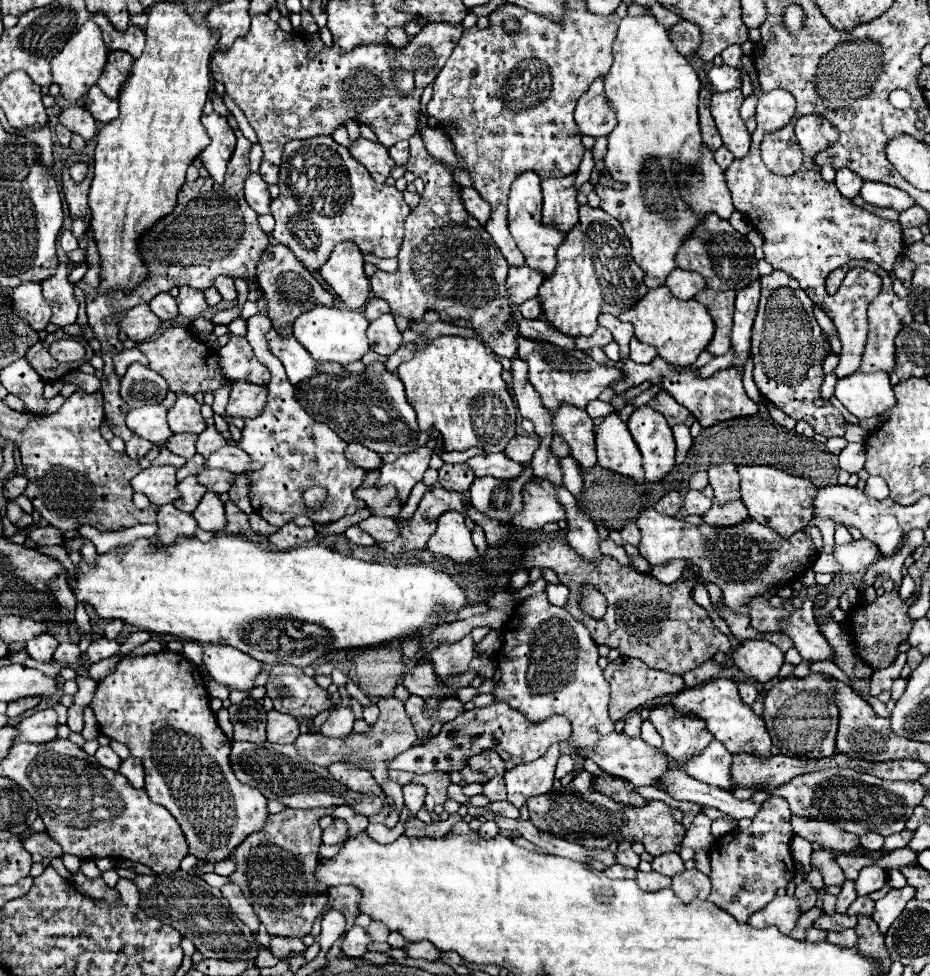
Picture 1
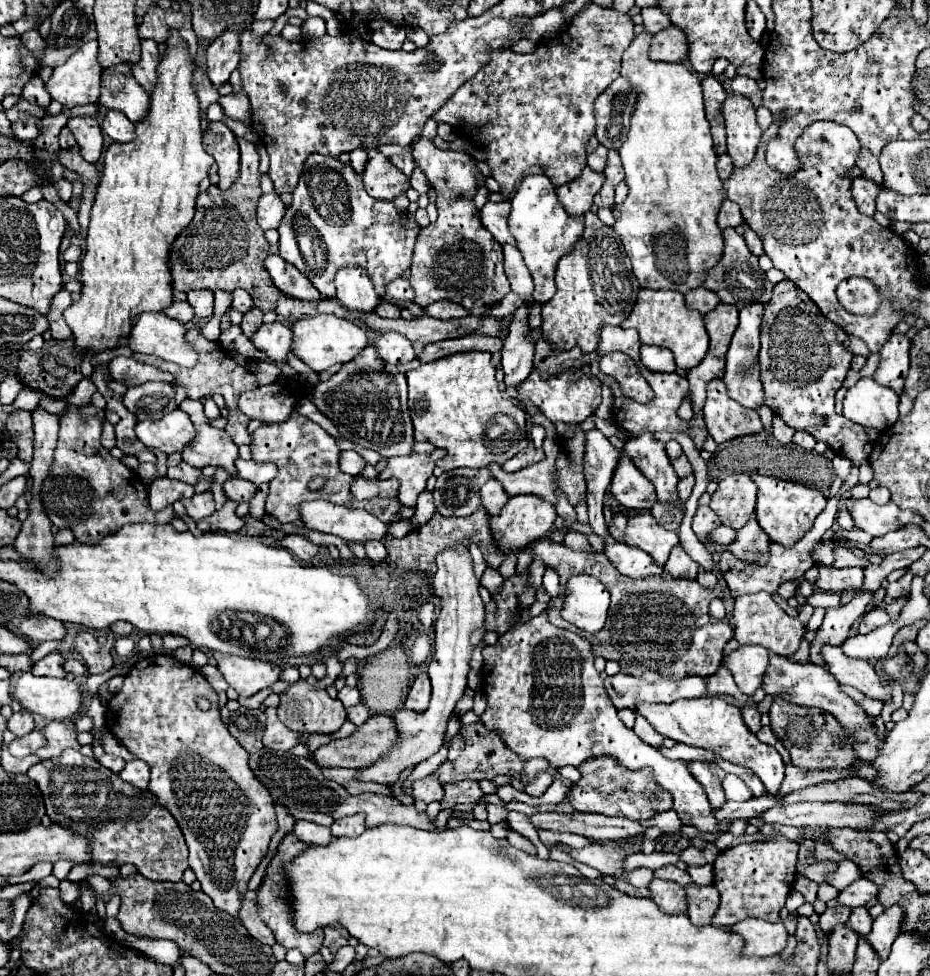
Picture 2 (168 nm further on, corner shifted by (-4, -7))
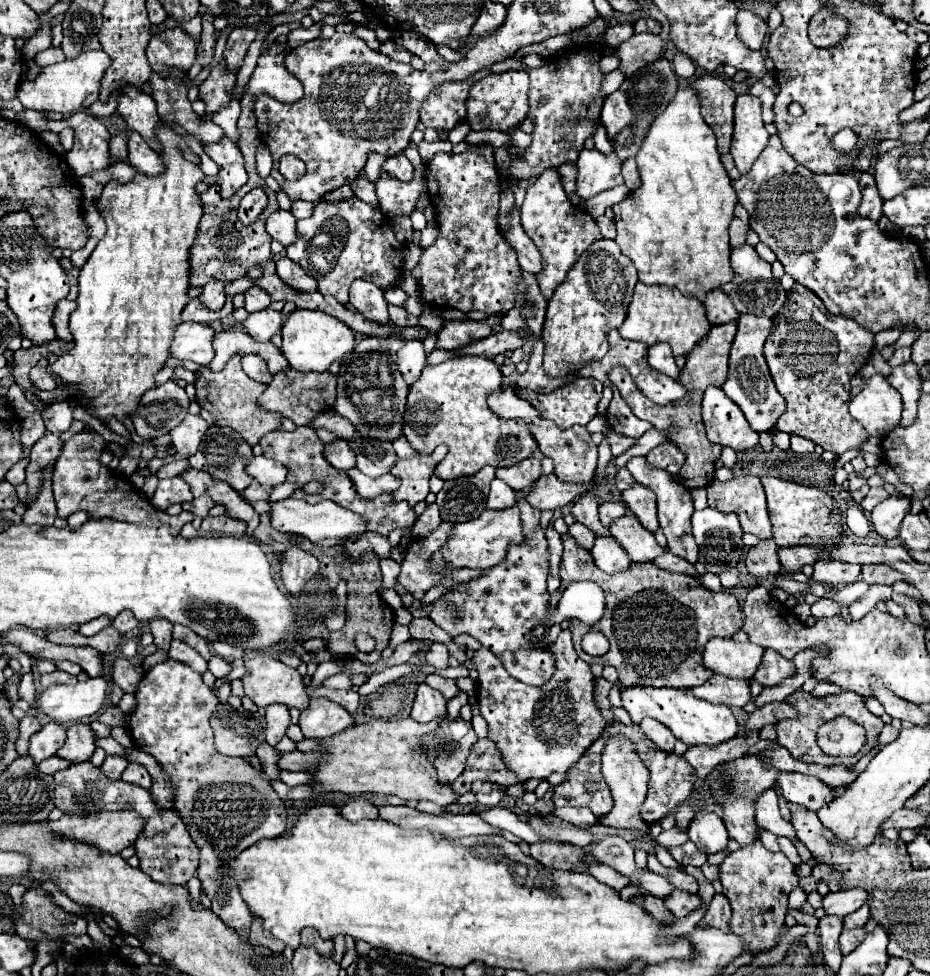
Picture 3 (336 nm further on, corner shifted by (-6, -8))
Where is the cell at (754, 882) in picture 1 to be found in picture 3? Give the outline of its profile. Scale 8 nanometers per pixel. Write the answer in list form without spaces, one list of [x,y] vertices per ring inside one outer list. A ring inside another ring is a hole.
[[[755,840],[753,844],[731,852],[719,864],[719,870],[723,894],[729,898],[729,904],[733,908],[733,916],[729,922],[731,932],[747,936],[747,940],[751,940],[751,952],[771,950],[777,942],[781,926],[785,924],[787,896],[799,884],[795,866],[783,852],[771,852],[761,844],[761,840]]]

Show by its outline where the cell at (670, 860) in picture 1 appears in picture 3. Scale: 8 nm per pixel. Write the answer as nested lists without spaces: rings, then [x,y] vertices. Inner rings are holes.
[[[671,870],[667,876],[665,876],[675,888],[679,890],[685,890],[685,892],[697,892],[697,880],[693,876],[689,876],[687,872],[683,870]]]

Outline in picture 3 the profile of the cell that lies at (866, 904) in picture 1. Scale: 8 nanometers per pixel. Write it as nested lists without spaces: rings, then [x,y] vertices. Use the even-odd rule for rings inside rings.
[[[865,928],[843,930],[843,932],[841,932],[841,940],[839,940],[841,952],[843,952],[843,954],[849,954],[851,950],[855,950],[855,948],[861,944],[861,940],[863,940],[865,936],[867,936],[867,930],[865,930]]]

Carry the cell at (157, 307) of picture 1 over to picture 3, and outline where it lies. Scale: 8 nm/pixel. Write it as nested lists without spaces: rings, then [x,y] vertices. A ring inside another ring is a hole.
[[[227,299],[224,307],[219,311],[207,310],[199,304],[199,300],[191,300],[183,312],[181,312],[181,320],[183,322],[203,322],[203,324],[209,324],[213,320],[221,320],[231,314],[234,310],[232,299]]]

